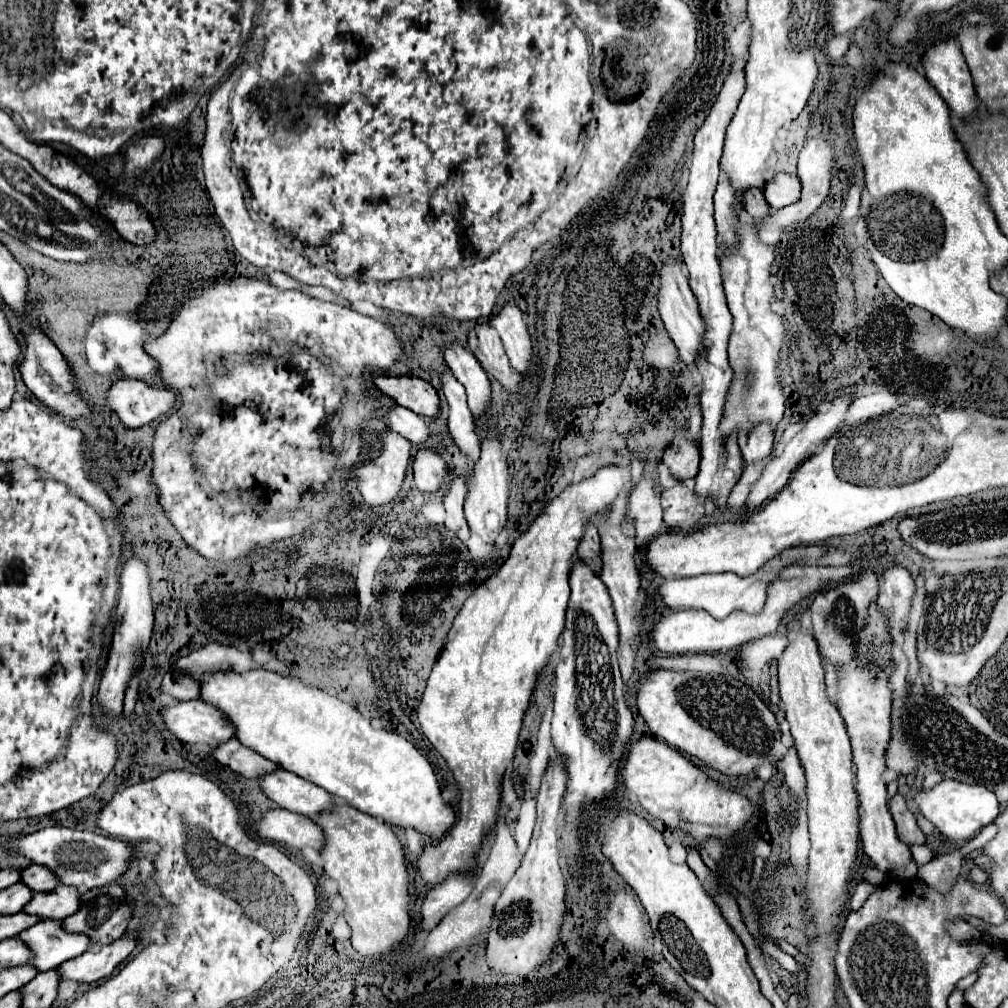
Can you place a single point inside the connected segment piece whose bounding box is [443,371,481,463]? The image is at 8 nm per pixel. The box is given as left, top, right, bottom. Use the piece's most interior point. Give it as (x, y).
(461, 423)

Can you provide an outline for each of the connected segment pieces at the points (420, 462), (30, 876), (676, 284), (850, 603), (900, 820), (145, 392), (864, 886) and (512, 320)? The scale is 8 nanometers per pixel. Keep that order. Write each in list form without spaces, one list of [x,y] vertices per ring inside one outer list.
[[[421,449],[413,457],[413,471],[415,471],[415,485],[419,491],[435,493],[449,473],[449,465],[437,457],[437,453]]]
[[[29,865],[21,871],[21,883],[25,883],[31,891],[53,891],[57,887],[57,879],[37,865]]]
[[[667,257],[663,259],[663,267],[661,267],[661,291],[659,291],[659,313],[661,319],[665,323],[665,329],[669,331],[675,347],[679,349],[681,361],[687,367],[695,367],[695,359],[697,355],[703,353],[703,333],[705,333],[705,321],[701,317],[697,299],[683,275],[683,265],[677,263],[675,259]]]
[[[869,569],[865,575],[859,575],[851,583],[841,583],[841,587],[831,587],[829,591],[821,591],[815,595],[811,603],[811,619],[813,619],[813,631],[817,637],[819,653],[829,661],[833,667],[847,665],[855,657],[855,643],[859,631],[865,627],[869,617],[869,605],[877,601],[879,583],[877,575]]]
[[[895,795],[891,799],[891,815],[893,815],[893,821],[897,823],[897,835],[903,843],[907,843],[907,845],[923,845],[925,843],[925,835],[917,827],[915,815],[909,811],[909,807],[905,805],[905,799],[901,795]]]
[[[133,379],[113,381],[105,397],[105,407],[113,411],[119,421],[129,429],[143,427],[153,419],[165,415],[173,407],[173,403],[173,391]]]
[[[867,881],[857,883],[857,885],[855,885],[855,891],[853,891],[851,899],[849,899],[847,909],[851,909],[851,911],[859,909],[859,907],[865,903],[865,899],[867,899],[867,897],[877,889],[877,887],[879,887],[879,885],[871,885],[871,883],[867,883]]]
[[[513,303],[505,305],[501,313],[489,321],[489,325],[495,327],[497,333],[501,335],[511,369],[515,369],[517,373],[527,373],[535,353],[533,353],[531,337],[527,333],[523,315],[521,311],[515,311],[515,309],[519,307],[515,307]]]

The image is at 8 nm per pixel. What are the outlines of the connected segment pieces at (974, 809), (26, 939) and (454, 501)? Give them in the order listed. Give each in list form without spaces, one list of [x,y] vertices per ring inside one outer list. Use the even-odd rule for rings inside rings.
[[[943,779],[931,791],[921,791],[917,797],[917,809],[935,825],[935,829],[949,841],[961,843],[975,837],[981,827],[993,823],[1001,811],[997,797],[983,785],[967,785],[953,779]]]
[[[39,921],[17,937],[31,949],[37,971],[55,969],[89,949],[89,939],[85,935],[65,935],[61,921]]]
[[[455,477],[445,495],[445,527],[451,529],[461,541],[469,539],[469,527],[463,515],[465,495],[467,495],[465,481],[461,477]]]

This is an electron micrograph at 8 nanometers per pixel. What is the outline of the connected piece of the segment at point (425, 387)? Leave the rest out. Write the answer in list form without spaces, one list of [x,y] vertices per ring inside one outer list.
[[[375,377],[375,385],[381,393],[397,401],[397,405],[411,409],[413,413],[429,419],[439,417],[437,389],[417,377]]]

